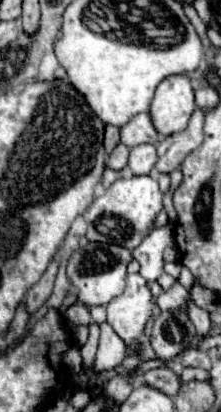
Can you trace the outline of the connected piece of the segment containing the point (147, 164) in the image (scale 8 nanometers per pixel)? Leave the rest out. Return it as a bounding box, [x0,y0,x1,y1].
[129,145,157,175]

